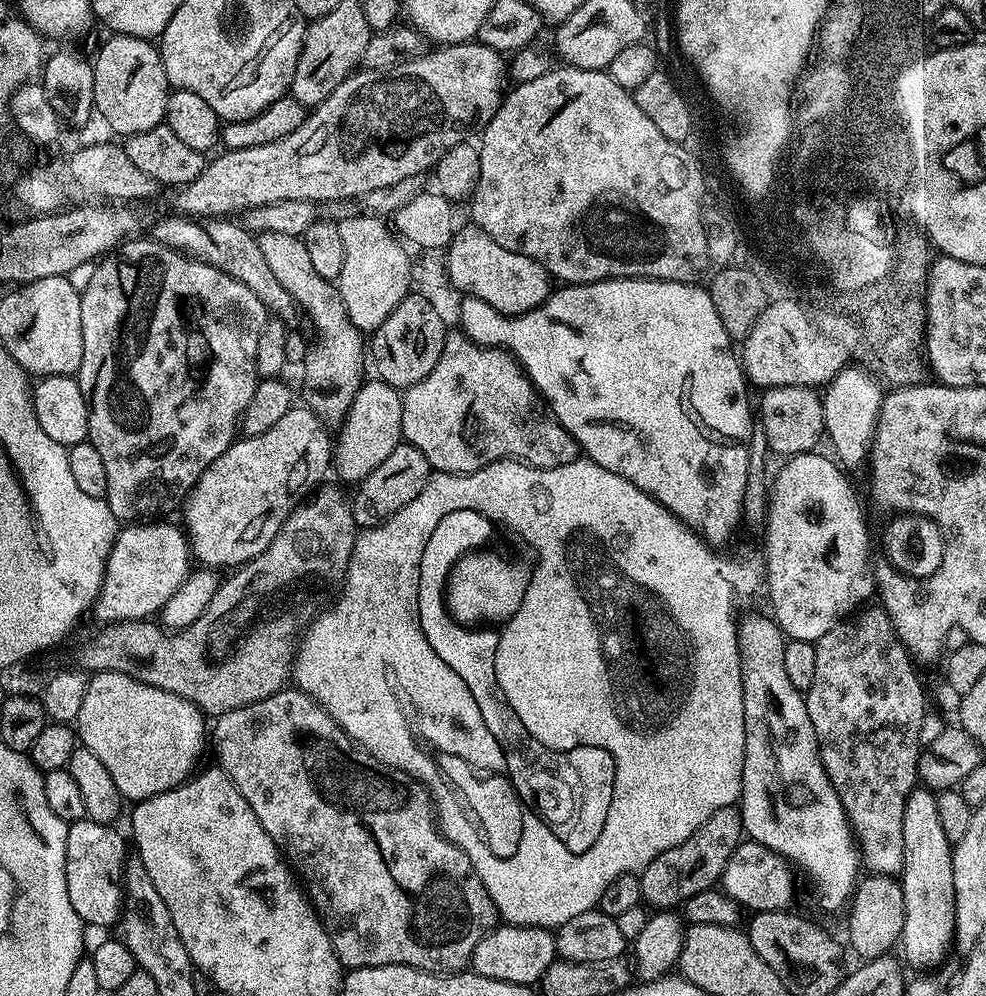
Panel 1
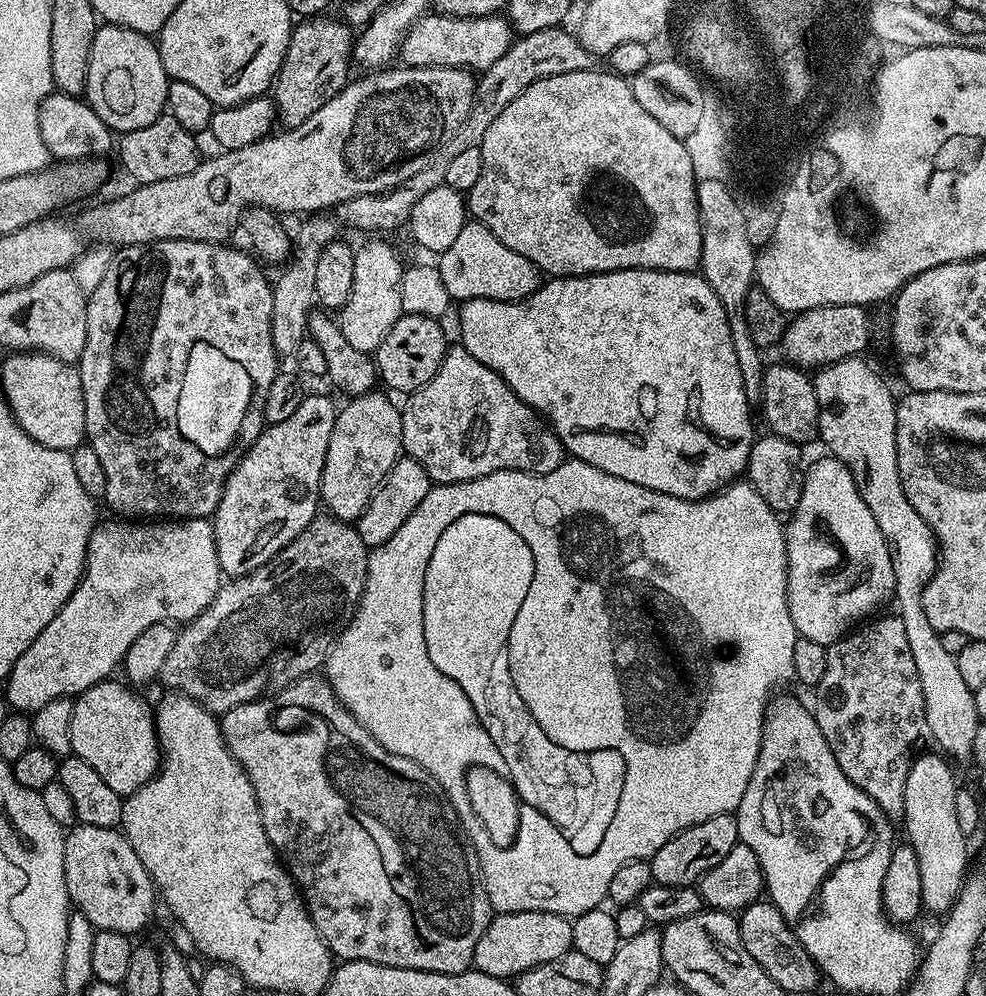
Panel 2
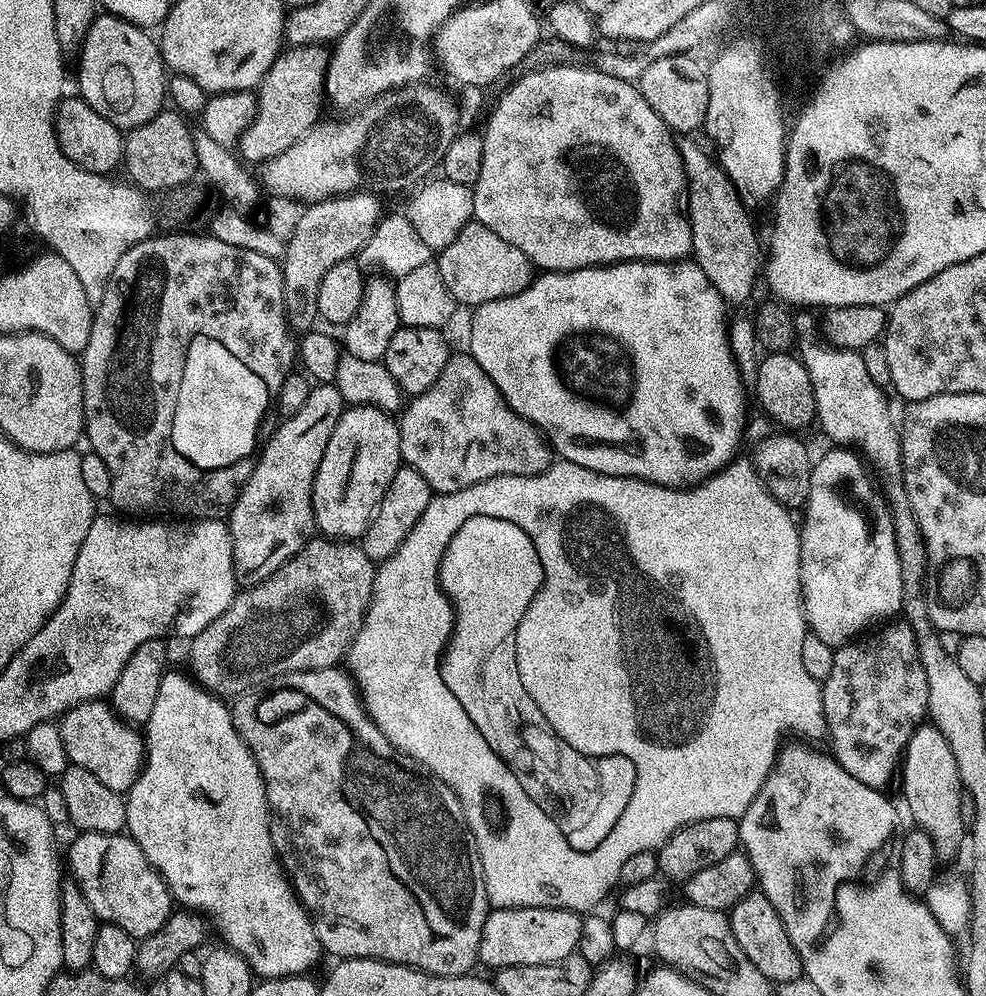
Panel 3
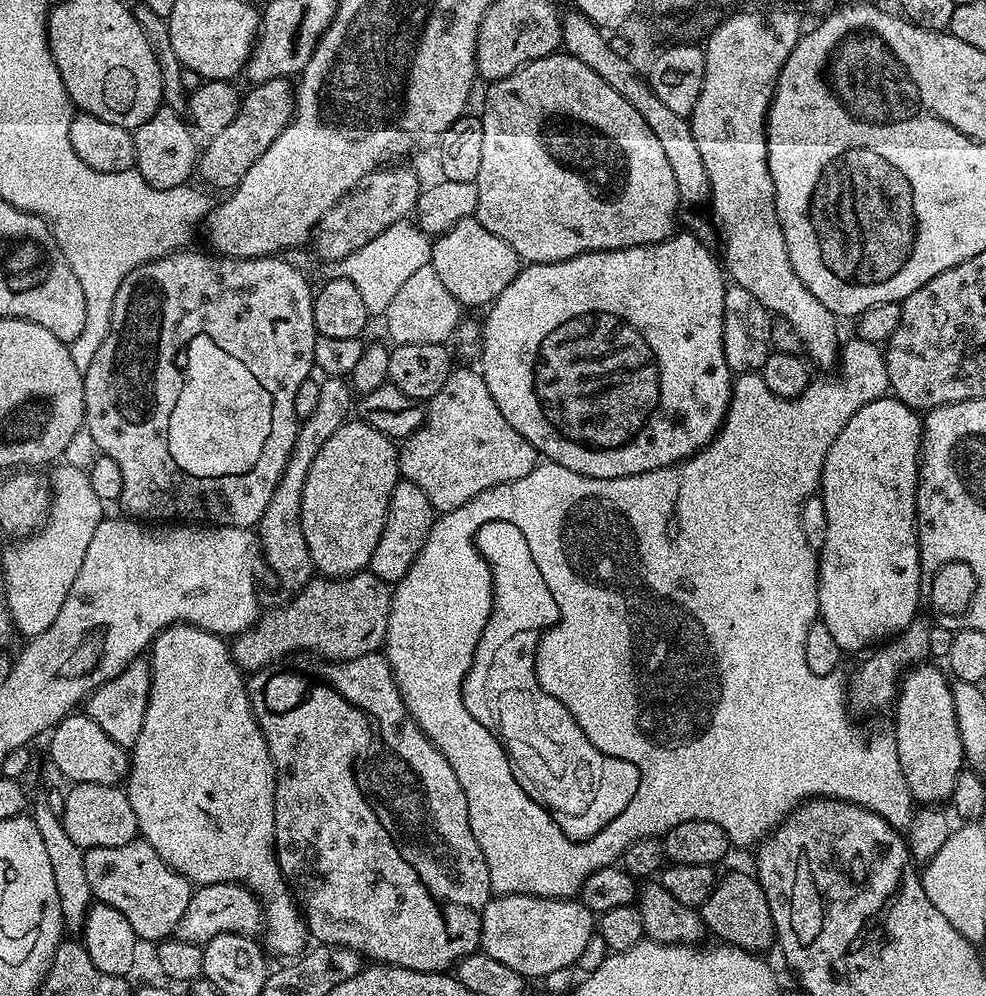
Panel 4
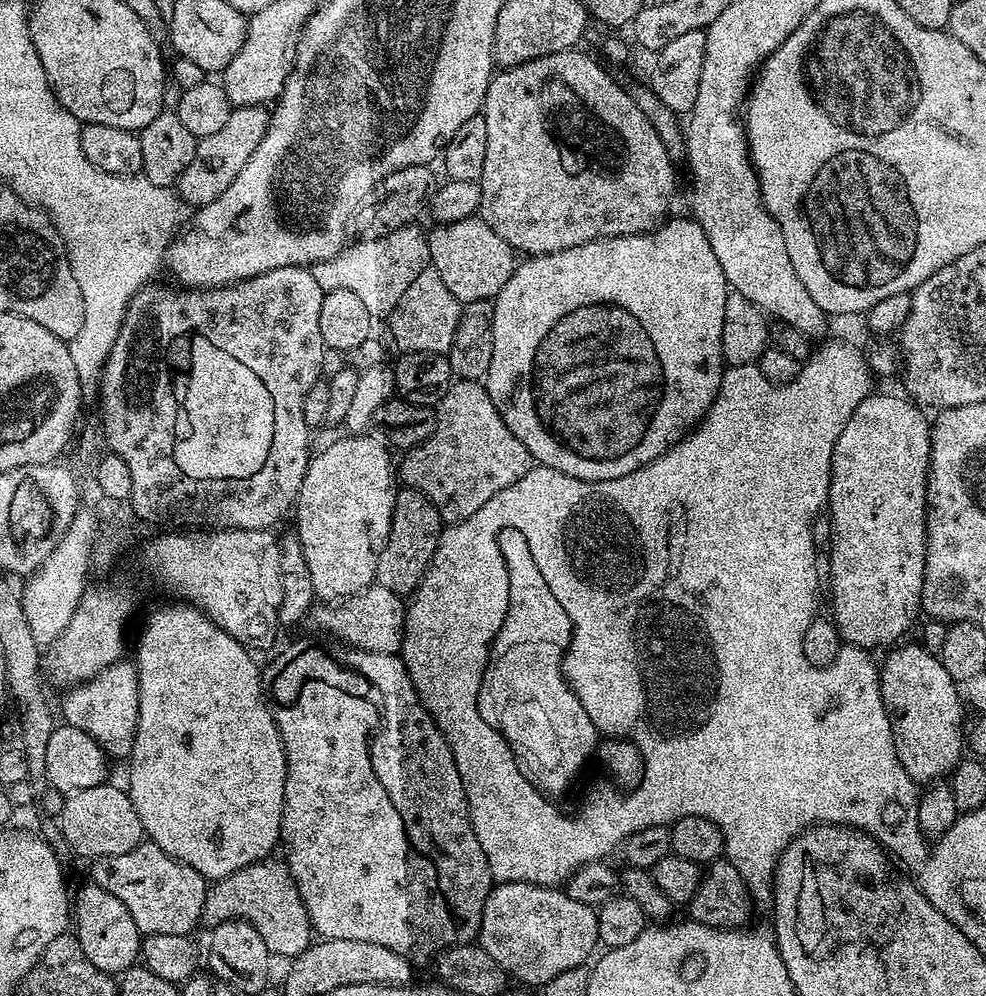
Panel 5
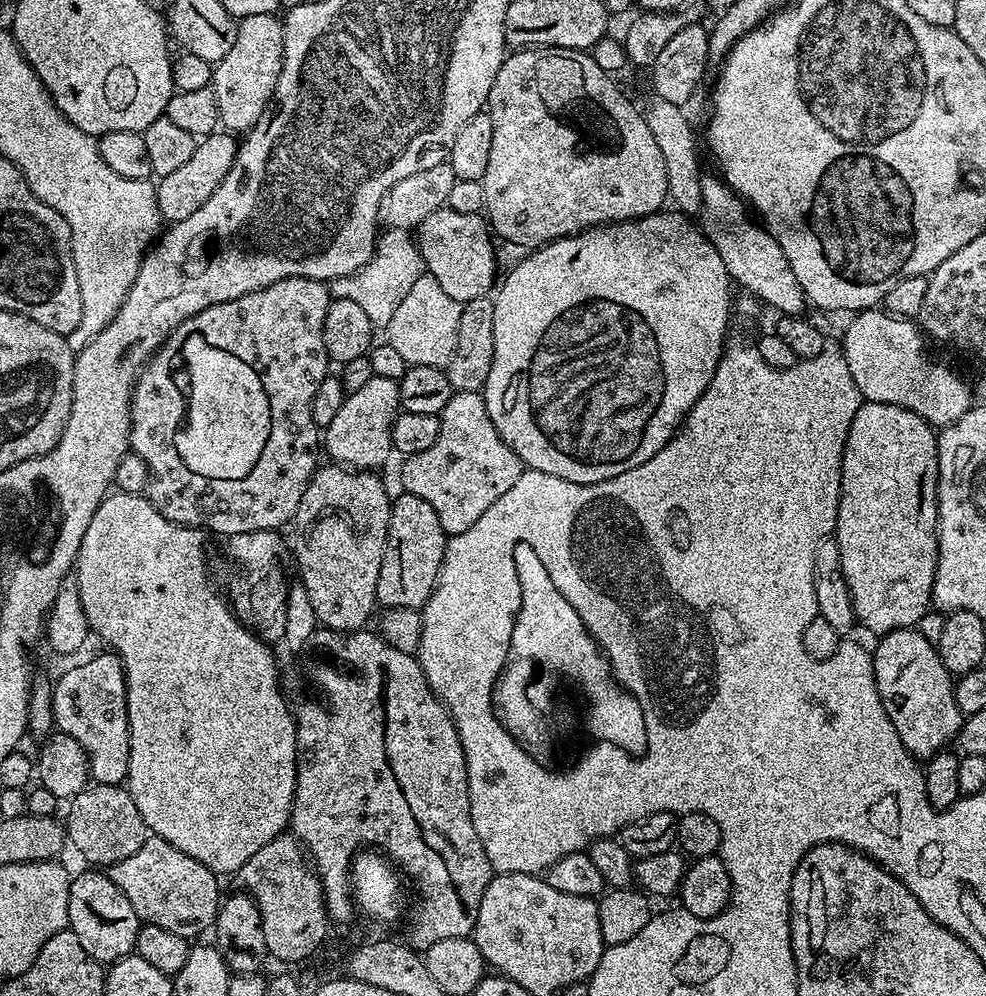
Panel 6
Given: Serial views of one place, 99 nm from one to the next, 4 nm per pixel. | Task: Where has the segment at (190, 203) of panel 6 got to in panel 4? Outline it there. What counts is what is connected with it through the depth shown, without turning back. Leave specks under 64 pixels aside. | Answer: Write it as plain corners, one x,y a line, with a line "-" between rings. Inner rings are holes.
291,79
268,80
265,84
257,84
249,89
249,92
246,92
243,97
234,122
230,122
230,126
226,126
226,130
222,130
222,134
211,137
205,143
208,144
205,148
203,145
198,156
198,176
216,188
225,188
224,190
235,188
239,184
240,178
246,174
246,170
250,170
250,166
254,166
254,162
258,162
258,158
262,158
262,154
266,154
266,150
270,150
270,144
288,127
288,123
292,120
292,111
296,109
294,84

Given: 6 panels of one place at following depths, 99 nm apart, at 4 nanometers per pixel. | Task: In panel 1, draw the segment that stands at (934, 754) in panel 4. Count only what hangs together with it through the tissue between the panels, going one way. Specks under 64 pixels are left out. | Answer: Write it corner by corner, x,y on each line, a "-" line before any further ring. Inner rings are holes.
917,786
906,798
906,814
902,818
902,846
904,847
904,870
901,884
906,898
906,922
900,935
904,948
902,960
905,965
920,968
923,964
938,964
948,948
953,947
956,934
956,895
954,894
954,862
952,861
953,841
946,838
942,830
942,818
938,814
937,793
927,786

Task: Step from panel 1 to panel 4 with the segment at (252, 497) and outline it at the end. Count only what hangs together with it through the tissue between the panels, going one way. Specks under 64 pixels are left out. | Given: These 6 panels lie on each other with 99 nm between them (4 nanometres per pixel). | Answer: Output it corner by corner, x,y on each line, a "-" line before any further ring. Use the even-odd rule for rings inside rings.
328,378
321,383
318,410
310,419
299,425
296,443
288,456
286,470
276,484
274,494
270,498
270,506
266,506
260,519
258,539
262,549
263,563
268,563
269,570
276,575
277,582
284,588
299,590
313,579
312,559
308,553
300,521
302,490
306,486
306,478
310,474
310,466
314,462
318,450
322,450
326,438
330,438
330,434
334,434
334,430
338,430
338,426
342,426
349,419
348,411
354,408
352,396
354,397
354,389
347,379

